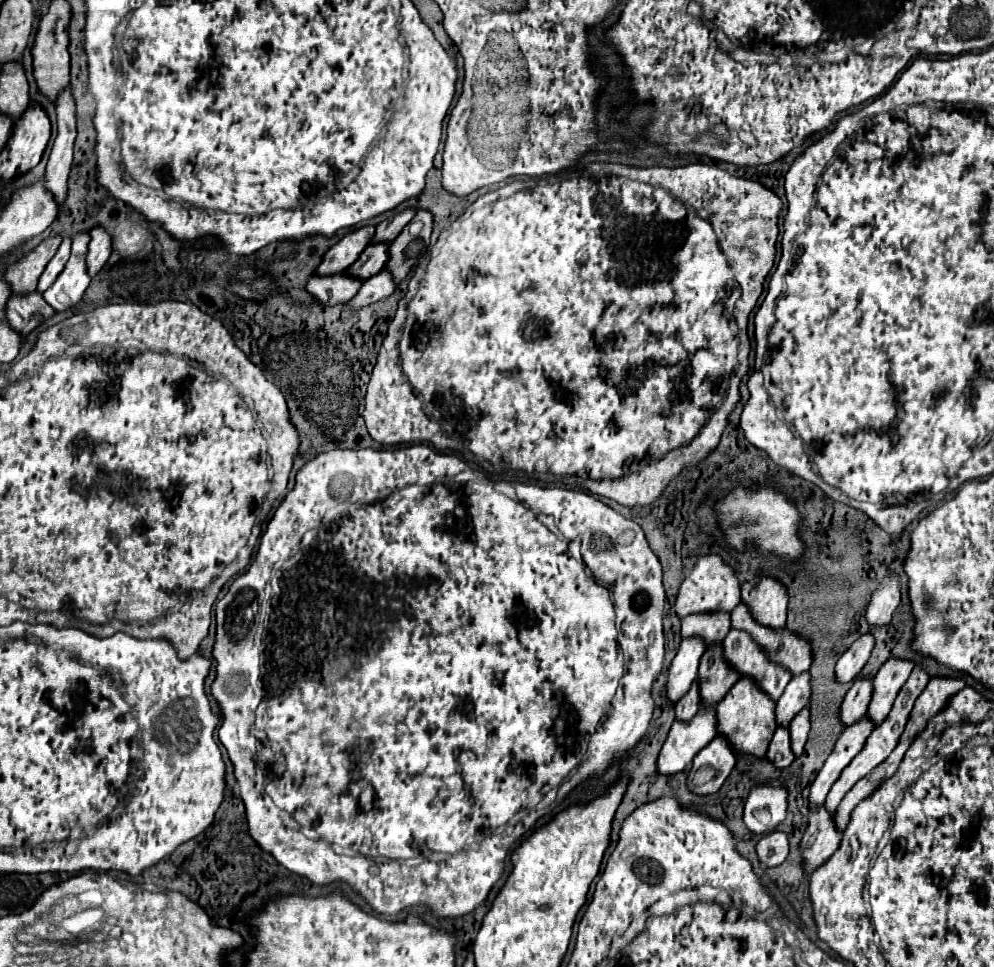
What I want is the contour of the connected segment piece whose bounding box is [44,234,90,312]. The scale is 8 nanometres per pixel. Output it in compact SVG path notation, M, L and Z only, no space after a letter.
M76 234L72 238L72 256L70 256L64 272L44 292L44 300L56 312L62 312L62 310L76 306L82 300L82 294L86 292L86 288L90 284L90 276L86 272L88 242L90 242L88 234Z

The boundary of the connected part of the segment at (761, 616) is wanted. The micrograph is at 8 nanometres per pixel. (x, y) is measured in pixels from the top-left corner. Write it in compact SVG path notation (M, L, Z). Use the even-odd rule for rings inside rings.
M762 574L754 582L742 584L742 602L748 604L748 610L758 624L774 630L786 626L788 594L772 576Z

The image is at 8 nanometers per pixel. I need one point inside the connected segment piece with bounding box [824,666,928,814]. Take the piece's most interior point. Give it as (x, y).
(883, 740)

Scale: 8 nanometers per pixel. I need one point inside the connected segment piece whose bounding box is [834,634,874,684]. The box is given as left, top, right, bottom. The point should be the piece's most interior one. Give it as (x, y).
(848, 667)

